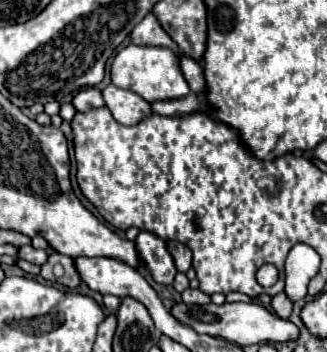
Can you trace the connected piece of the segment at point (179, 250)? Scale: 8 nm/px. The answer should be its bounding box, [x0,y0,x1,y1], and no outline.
[168,242,192,272]

